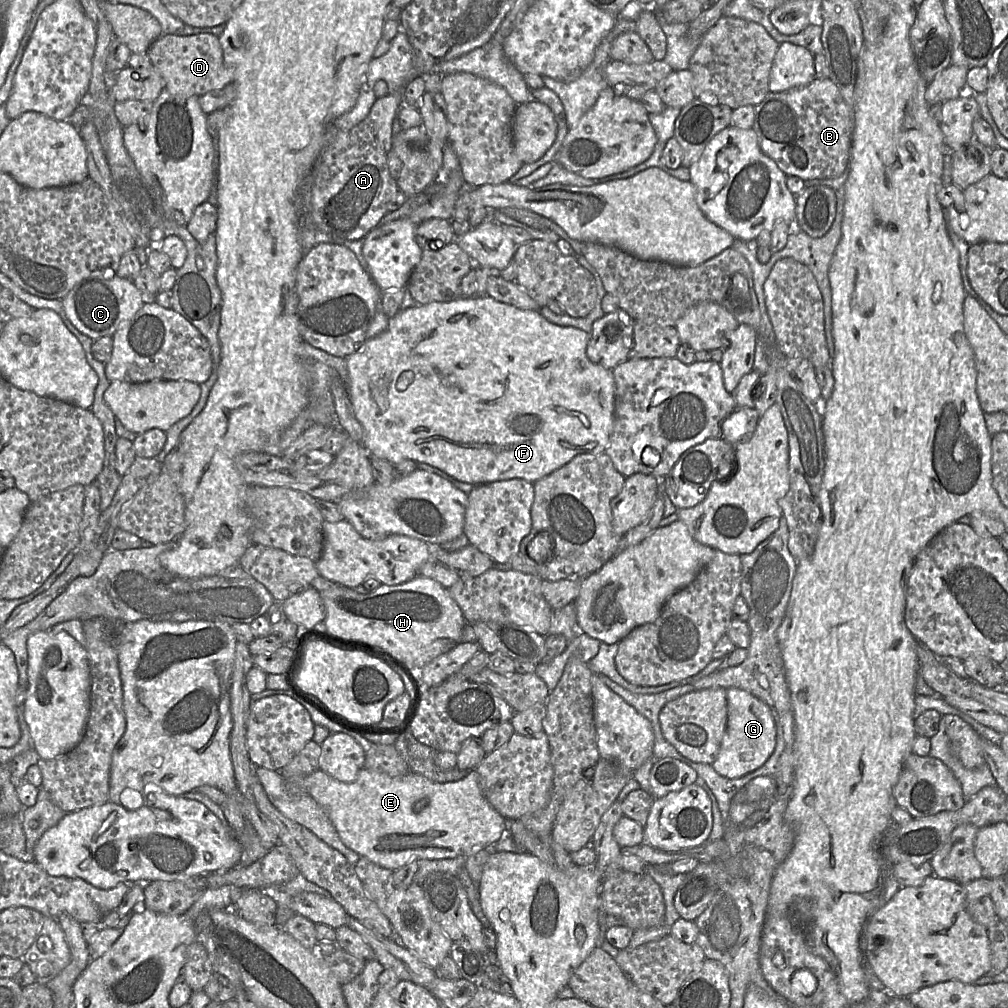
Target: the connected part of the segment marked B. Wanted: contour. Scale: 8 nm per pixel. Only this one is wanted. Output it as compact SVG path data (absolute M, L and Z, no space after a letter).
M814 78L809 84L805 86L789 89L783 92L773 93L769 91L766 97L755 106L755 116L752 128L758 136L761 151L773 159L779 169L782 170L786 175L798 176L802 180L836 178L848 168L850 158L851 133L853 129L853 109L850 108L844 101L839 89L829 78Z

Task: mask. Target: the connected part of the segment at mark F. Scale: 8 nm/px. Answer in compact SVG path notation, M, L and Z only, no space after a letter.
M474 296L470 298L459 298L457 300L441 303L431 302L425 305L415 305L412 308L405 310L399 310L399 312L389 319L387 328L379 335L366 339L357 350L350 356L346 357L346 363L348 367L348 393L350 396L350 402L353 408L353 412L356 420L362 427L364 434L364 448L369 452L372 458L386 460L392 465L400 463L403 460L410 459L416 463L425 463L430 466L436 467L453 478L472 484L473 486L491 483L495 481L510 480L510 479L524 479L531 482L532 484L540 480L543 477L556 471L563 465L570 462L575 456L580 454L601 454L604 453L609 442L613 431L614 425L614 409L615 409L615 390L616 384L613 376L613 371L604 368L592 362L586 353L587 345L590 339L590 334L582 329L575 327L566 327L556 325L548 321L538 310L523 310L513 305L506 304L497 301L489 296Z

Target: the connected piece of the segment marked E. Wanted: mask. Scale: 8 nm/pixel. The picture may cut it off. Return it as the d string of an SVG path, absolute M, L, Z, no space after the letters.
M362 768L352 782L340 782L320 769L305 778L293 777L288 785L300 787L325 809L341 841L351 850L375 864L395 871L412 860L467 858L473 852L492 848L506 835L507 819L483 795L477 771L471 770L458 781L435 783L426 777L407 773L392 777Z

